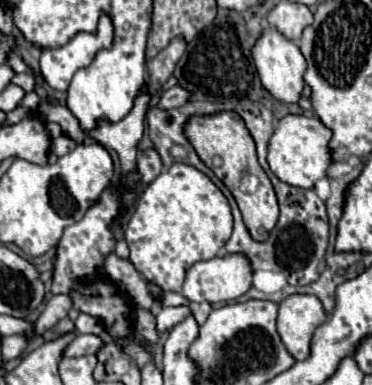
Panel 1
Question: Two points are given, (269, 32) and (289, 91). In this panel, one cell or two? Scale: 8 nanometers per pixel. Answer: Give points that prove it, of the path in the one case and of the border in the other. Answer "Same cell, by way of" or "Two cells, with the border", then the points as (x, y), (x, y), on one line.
Same cell, by way of (280, 49)

